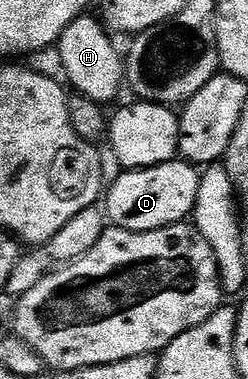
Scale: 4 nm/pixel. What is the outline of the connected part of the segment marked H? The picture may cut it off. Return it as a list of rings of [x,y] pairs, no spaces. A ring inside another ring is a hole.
[[[82,18],[74,20],[73,25],[61,35],[56,45],[63,58],[64,79],[69,80],[68,87],[76,95],[85,96],[91,102],[108,106],[121,92],[121,84],[126,83],[127,68],[123,63],[123,56],[113,49],[114,37],[107,31],[100,19],[88,20]]]

